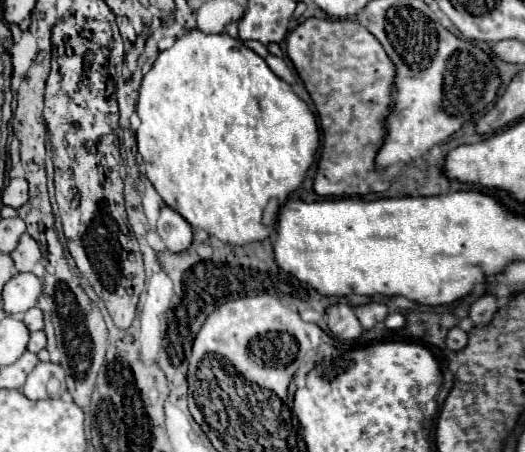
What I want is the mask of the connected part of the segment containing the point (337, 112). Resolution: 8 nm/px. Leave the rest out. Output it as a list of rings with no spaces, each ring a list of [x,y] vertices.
[[[309,17],[307,21],[303,21],[289,37],[287,37],[287,55],[289,59],[293,61],[299,77],[303,79],[313,103],[315,103],[315,109],[319,113],[319,123],[321,123],[321,131],[323,131],[323,149],[321,149],[321,157],[319,157],[319,163],[317,163],[317,175],[315,175],[315,181],[313,181],[313,191],[321,197],[361,197],[361,195],[367,195],[367,193],[381,193],[381,191],[387,191],[389,189],[389,179],[385,175],[385,171],[379,171],[377,165],[375,165],[375,155],[377,151],[381,149],[383,145],[383,139],[385,139],[385,121],[387,117],[391,115],[391,109],[393,109],[393,95],[395,95],[395,65],[393,61],[389,59],[389,55],[385,53],[383,45],[357,21],[353,19],[317,19],[317,17]]]

